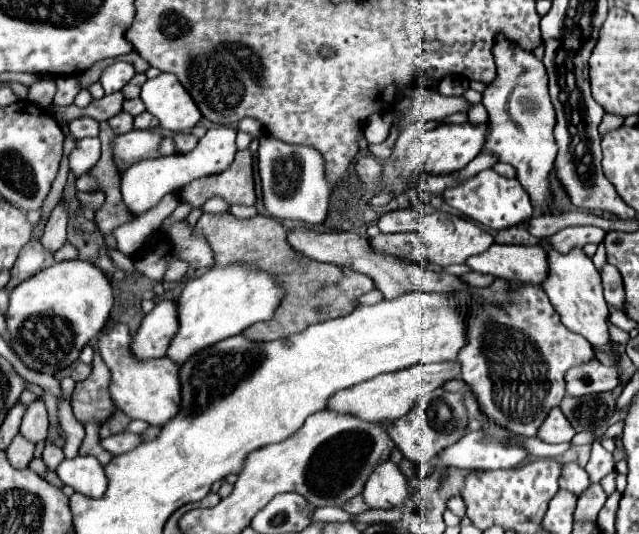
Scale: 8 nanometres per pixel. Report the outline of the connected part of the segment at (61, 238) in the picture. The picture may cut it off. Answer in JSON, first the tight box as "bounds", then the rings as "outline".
{"bounds":[41,203,67,253],"outline":[[[59,203],[47,225],[45,225],[45,233],[41,237],[41,245],[49,251],[49,253],[55,253],[63,247],[63,243],[67,243],[67,237],[65,237],[65,231],[67,231],[67,205]]]}

